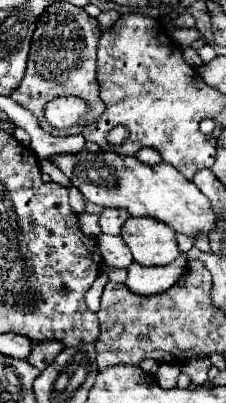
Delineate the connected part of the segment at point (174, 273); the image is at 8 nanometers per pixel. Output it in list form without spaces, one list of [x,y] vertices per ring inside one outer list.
[[[179,254],[171,264],[167,266],[141,266],[133,262],[127,272],[127,288],[135,294],[151,296],[151,294],[161,294],[169,290],[185,272],[187,268],[187,254]]]

